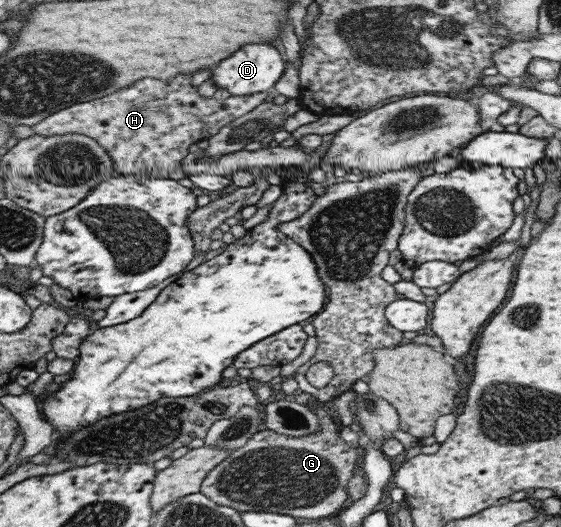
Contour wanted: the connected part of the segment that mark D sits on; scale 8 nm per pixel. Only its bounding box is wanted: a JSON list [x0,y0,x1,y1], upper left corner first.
[210,44,284,95]

